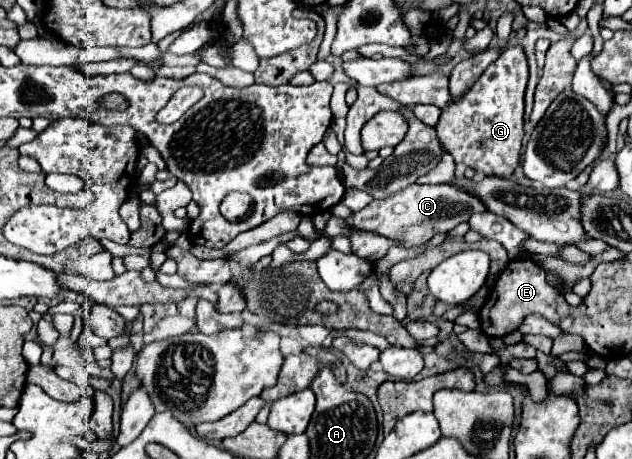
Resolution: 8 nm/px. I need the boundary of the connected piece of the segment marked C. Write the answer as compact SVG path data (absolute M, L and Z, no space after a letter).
M413 184L397 192L393 198L373 200L363 210L353 212L353 216L349 216L345 222L349 228L373 230L381 236L397 238L405 248L411 248L427 242L435 234L453 230L457 224L467 222L475 212L487 212L487 206L475 194L455 184Z

